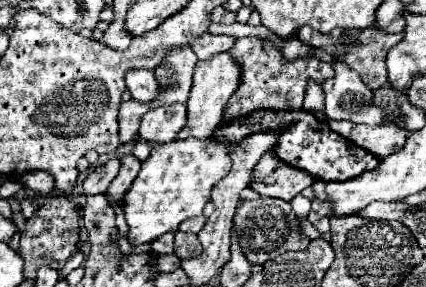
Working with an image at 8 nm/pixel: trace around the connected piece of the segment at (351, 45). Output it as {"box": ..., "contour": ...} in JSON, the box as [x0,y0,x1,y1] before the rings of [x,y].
{"box":[297,26,403,90],"contour":[[[305,26],[297,32],[297,38],[307,46],[331,52],[333,58],[341,58],[351,70],[359,72],[359,76],[367,88],[377,90],[379,86],[383,86],[387,82],[385,56],[389,52],[389,48],[393,48],[403,38],[403,34],[383,34],[381,30],[377,30],[377,26],[371,26],[365,30],[333,30],[329,34],[319,34],[319,32],[311,30],[309,26]]]}

